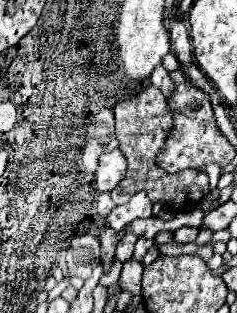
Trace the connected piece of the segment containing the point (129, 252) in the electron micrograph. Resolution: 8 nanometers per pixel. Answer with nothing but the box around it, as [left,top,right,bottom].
[115,232,137,262]

